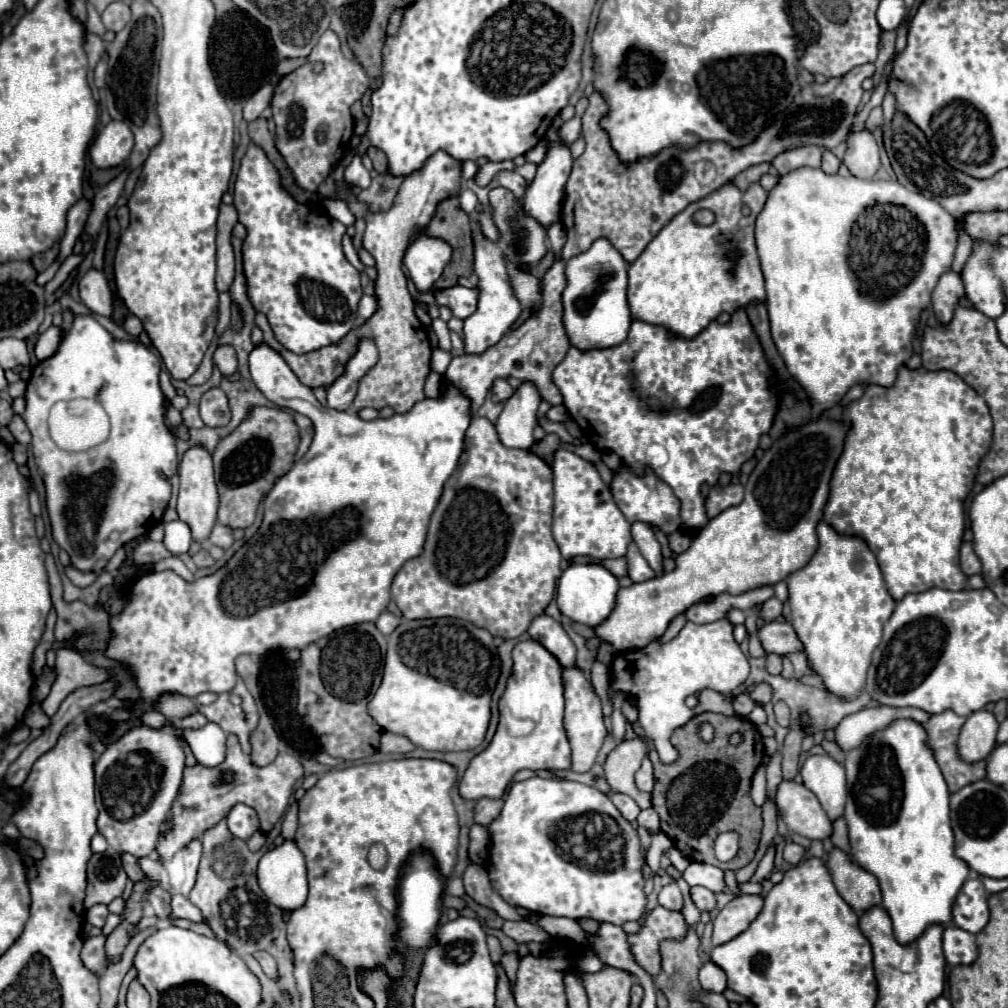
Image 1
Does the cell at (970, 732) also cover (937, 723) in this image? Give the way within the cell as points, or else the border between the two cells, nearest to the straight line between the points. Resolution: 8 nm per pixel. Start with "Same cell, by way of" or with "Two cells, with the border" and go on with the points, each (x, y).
Two cells, with the border (966, 718), (965, 724), (961, 727), (958, 740), (958, 750), (961, 757), (969, 763), (976, 763), (988, 758)

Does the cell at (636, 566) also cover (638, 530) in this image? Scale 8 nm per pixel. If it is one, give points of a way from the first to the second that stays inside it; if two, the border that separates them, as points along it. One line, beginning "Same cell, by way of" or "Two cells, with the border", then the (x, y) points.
Two cells, with the border (633, 545), (639, 548), (640, 556), (643, 556), (647, 560), (649, 567), (653, 569), (654, 577)

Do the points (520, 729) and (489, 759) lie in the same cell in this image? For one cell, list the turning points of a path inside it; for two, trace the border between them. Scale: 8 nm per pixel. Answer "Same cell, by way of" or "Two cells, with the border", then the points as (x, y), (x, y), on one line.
Same cell, by way of (503, 721), (493, 750)

